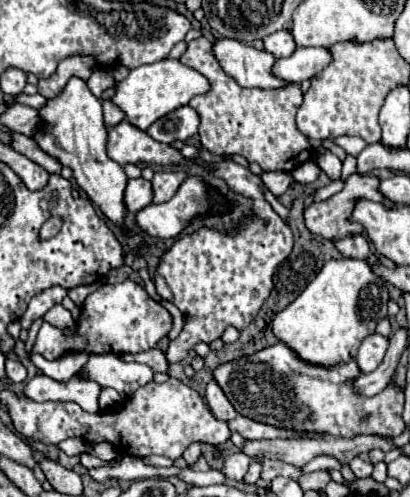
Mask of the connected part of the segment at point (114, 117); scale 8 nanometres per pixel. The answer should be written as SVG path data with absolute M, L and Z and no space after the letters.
M103 100L103 114L105 114L105 124L107 124L107 128L117 126L117 124L125 118L123 110L119 110L111 100Z

